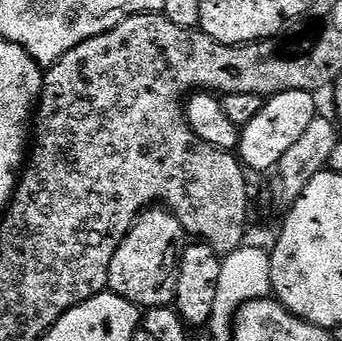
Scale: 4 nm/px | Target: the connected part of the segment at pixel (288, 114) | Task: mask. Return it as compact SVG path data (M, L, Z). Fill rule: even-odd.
M291 90L273 94L265 101L262 112L258 112L250 124L242 127L240 135L238 157L249 171L275 171L279 167L282 156L286 156L286 152L290 152L294 143L306 133L310 120L318 117L316 98L317 95L310 90Z

